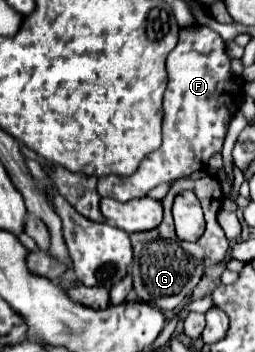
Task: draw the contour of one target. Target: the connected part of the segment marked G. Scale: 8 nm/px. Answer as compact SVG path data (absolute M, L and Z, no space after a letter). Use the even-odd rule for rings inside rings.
M180 177L180 179L170 183L170 189L168 189L166 197L160 201L162 209L164 209L164 221L152 231L144 231L138 237L130 237L132 239L132 249L134 249L134 263L132 263L134 291L142 301L146 301L146 303L150 303L150 305L154 305L162 311L172 311L172 309L180 307L182 301L192 293L192 289L200 281L202 271L206 267L224 261L224 257L230 249L230 243L228 243L222 227L216 221L216 215L222 207L222 199L224 199L224 195L222 195L220 185L214 177L202 177L202 179L196 179L196 181L190 179L190 177ZM184 189L192 189L196 193L196 197L202 203L204 217L208 221L208 229L194 243L186 243L186 241L180 241L176 237L174 223L172 223L172 213L170 213L172 199Z

